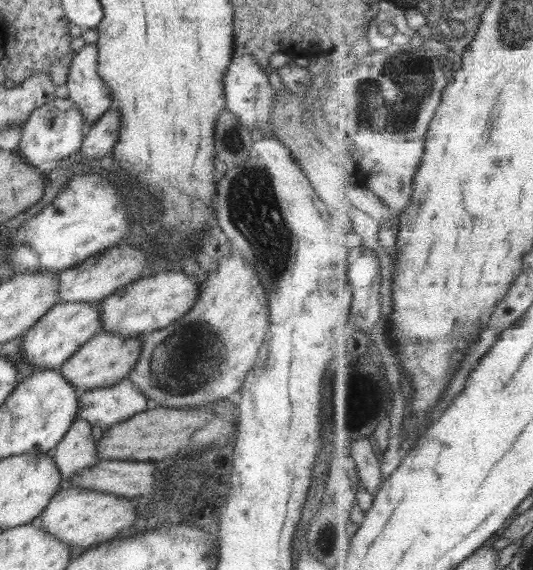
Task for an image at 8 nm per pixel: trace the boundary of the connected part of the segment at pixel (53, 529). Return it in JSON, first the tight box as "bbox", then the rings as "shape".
{"bbox":[36,486,136,554],"shape":[[[64,486],[49,499],[47,507],[36,519],[49,536],[63,542],[71,553],[77,554],[111,540],[124,529],[130,529],[136,518],[135,504],[129,498]]]}

